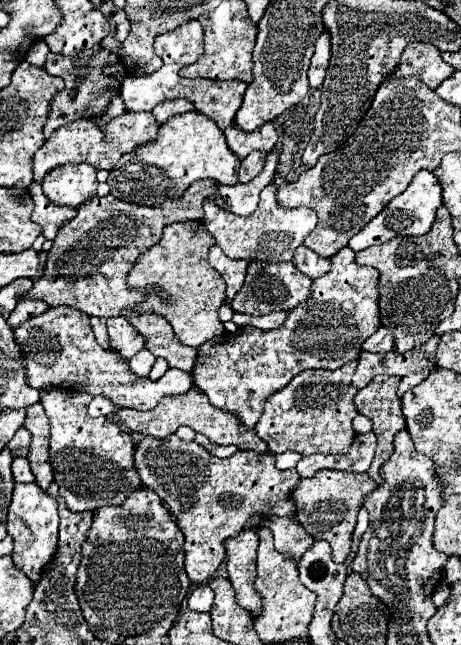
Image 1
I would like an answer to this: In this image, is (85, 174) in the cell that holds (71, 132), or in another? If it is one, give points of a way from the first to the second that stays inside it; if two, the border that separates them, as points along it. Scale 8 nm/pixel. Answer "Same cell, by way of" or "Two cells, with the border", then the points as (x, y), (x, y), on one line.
Two cells, with the border (41, 183), (43, 178), (52, 169), (67, 165), (68, 163), (89, 163), (97, 170)

